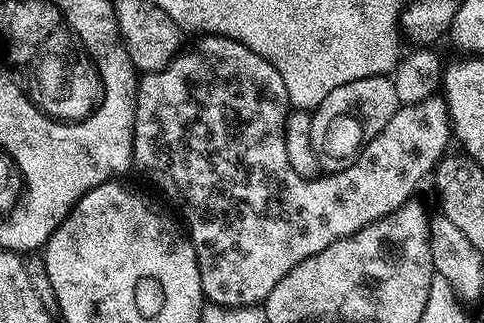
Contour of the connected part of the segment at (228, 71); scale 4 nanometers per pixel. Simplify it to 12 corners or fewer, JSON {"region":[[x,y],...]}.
{"region":[[203,35],[135,86],[140,171],[203,296],[255,307],[416,196],[447,103],[289,167],[277,67]]}

